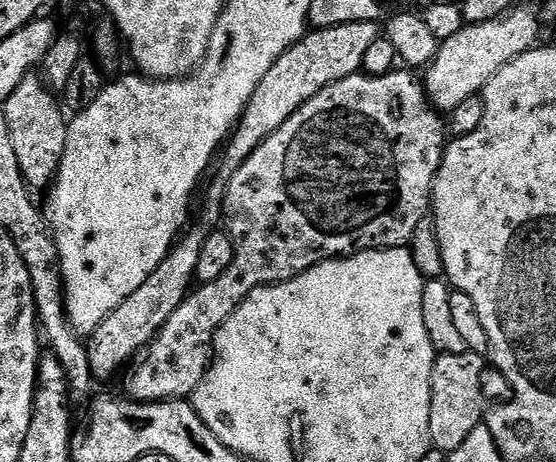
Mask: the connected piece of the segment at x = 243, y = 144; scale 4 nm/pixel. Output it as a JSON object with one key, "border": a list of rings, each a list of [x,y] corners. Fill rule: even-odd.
{"border":[[[377,22],[338,24],[332,28],[317,28],[303,35],[297,43],[293,43],[278,58],[276,65],[272,65],[272,69],[268,69],[264,81],[260,81],[260,85],[256,85],[256,93],[252,93],[248,105],[242,111],[242,116],[239,117],[236,126],[230,132],[224,143],[224,150],[220,155],[220,159],[222,157],[223,179],[216,180],[207,189],[206,204],[202,207],[202,223],[206,228],[194,227],[190,232],[187,230],[185,232],[185,235],[187,234],[186,239],[184,235],[184,237],[179,238],[175,242],[174,246],[171,247],[168,254],[164,257],[164,261],[160,261],[158,268],[150,274],[148,281],[144,281],[144,285],[140,285],[140,289],[136,289],[136,293],[132,293],[132,297],[125,299],[85,340],[88,361],[92,365],[92,373],[94,374],[95,380],[102,381],[102,379],[110,379],[114,374],[117,376],[120,369],[125,368],[135,356],[145,352],[146,347],[156,337],[156,333],[168,321],[168,317],[172,317],[172,313],[176,313],[179,305],[186,300],[186,296],[190,294],[192,284],[196,279],[196,265],[200,262],[200,249],[204,249],[204,241],[208,234],[207,229],[213,228],[217,224],[214,222],[219,222],[222,219],[222,202],[226,196],[226,184],[236,173],[236,169],[240,169],[240,165],[244,165],[244,161],[248,161],[248,157],[252,157],[254,150],[271,133],[276,129],[280,129],[280,125],[284,125],[284,121],[292,113],[296,113],[296,109],[300,109],[312,97],[316,97],[316,93],[320,93],[320,89],[324,89],[328,85],[332,85],[349,75],[359,74],[363,70],[362,62],[367,54],[367,50],[379,39],[380,27]]]}

